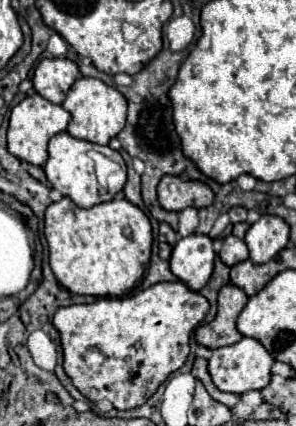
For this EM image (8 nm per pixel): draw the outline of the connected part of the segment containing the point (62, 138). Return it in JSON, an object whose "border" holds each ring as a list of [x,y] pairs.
{"border":[[[64,131],[64,133],[58,133],[58,135],[54,135],[54,137],[50,139],[50,143],[48,143],[48,161],[46,161],[46,165],[44,165],[48,183],[50,183],[54,189],[58,189],[64,197],[70,197],[78,207],[84,207],[84,209],[114,199],[114,195],[110,193],[112,189],[102,187],[102,185],[98,183],[98,179],[96,179],[94,161],[88,157],[88,151],[90,151],[90,149],[100,151],[100,153],[106,155],[108,159],[116,161],[120,167],[126,167],[122,155],[120,155],[118,151],[110,149],[108,145],[102,147],[102,145],[96,145],[96,143],[90,143],[90,141],[74,139],[74,137],[70,137],[66,131]]]}

